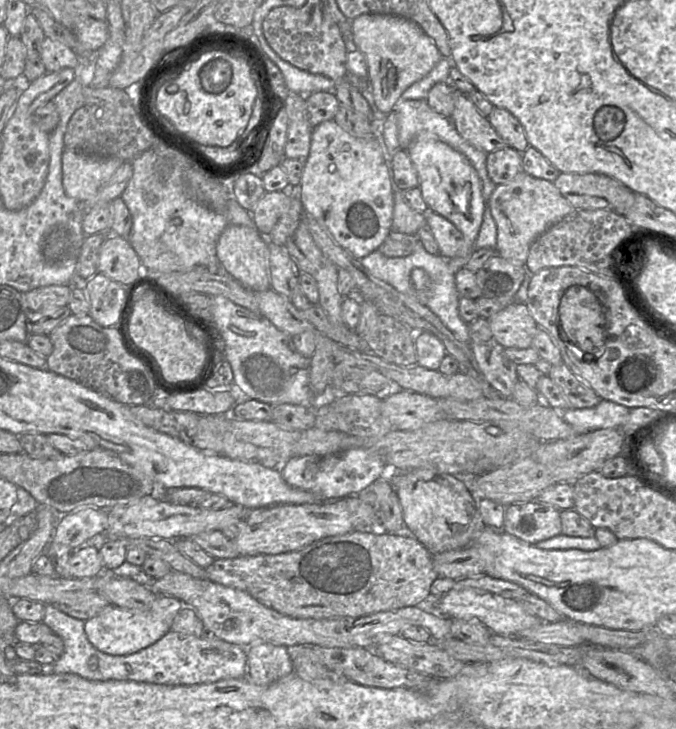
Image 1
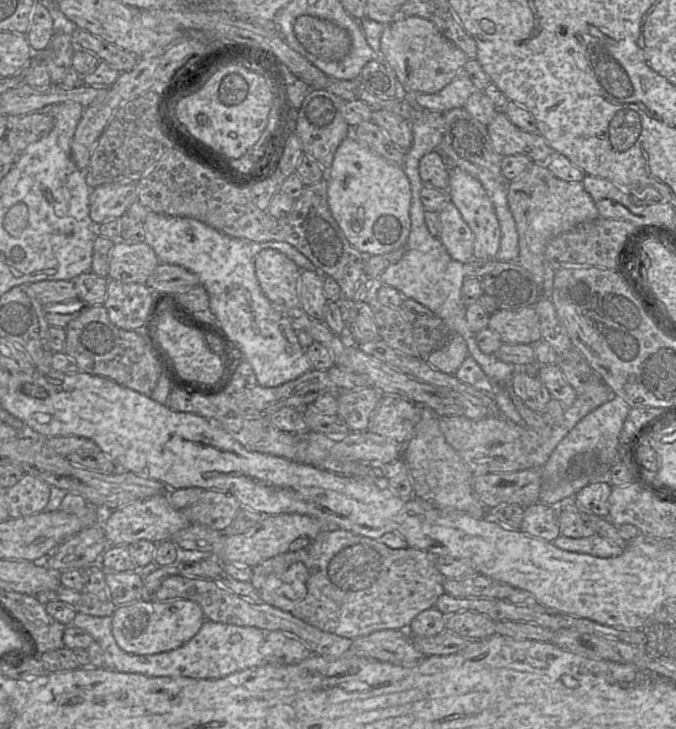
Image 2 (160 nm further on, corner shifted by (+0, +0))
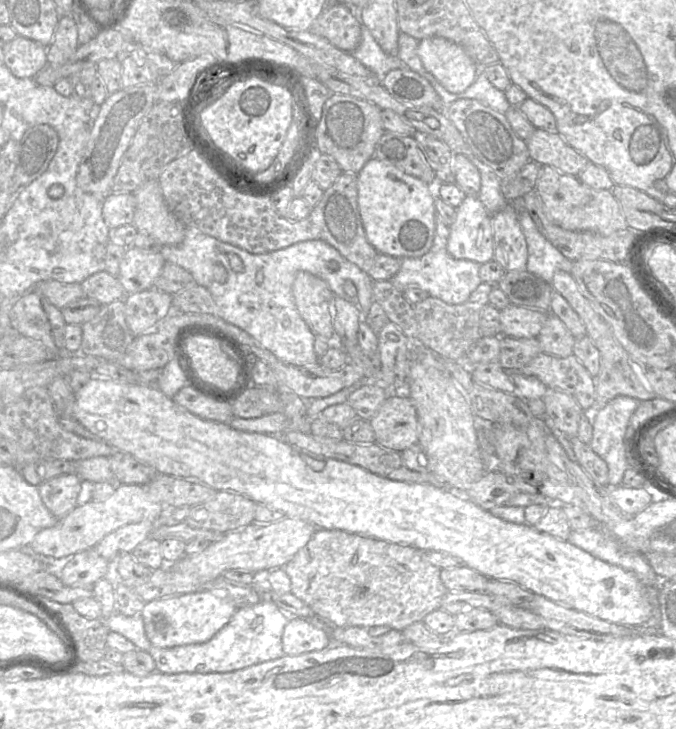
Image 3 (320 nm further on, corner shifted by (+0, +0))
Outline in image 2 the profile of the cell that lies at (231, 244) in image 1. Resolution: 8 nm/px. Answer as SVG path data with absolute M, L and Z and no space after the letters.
M263 249L254 265L259 285L275 307L300 307L298 280L302 270L290 258L275 249Z

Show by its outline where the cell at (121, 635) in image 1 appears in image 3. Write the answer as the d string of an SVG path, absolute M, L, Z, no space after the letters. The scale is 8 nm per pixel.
M202 590L147 602L139 616L152 646L173 648L209 641L229 623L236 611L236 606L230 600Z

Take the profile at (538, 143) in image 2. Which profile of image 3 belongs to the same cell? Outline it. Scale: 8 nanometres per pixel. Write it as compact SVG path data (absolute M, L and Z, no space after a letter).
M536 129L525 142L531 161L552 166L572 176L577 177L591 163L567 144L556 131Z

